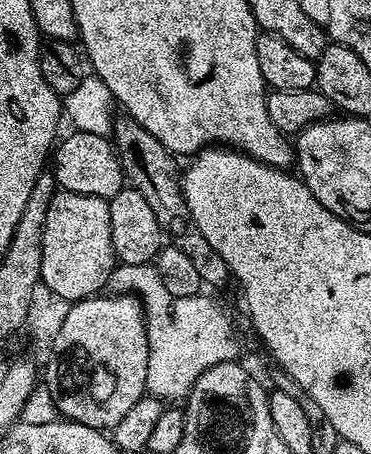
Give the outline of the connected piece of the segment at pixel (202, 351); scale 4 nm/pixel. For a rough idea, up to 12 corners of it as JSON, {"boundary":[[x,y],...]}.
{"boundary":[[145,296],[144,389],[187,399],[198,376],[241,357],[208,298]]}

